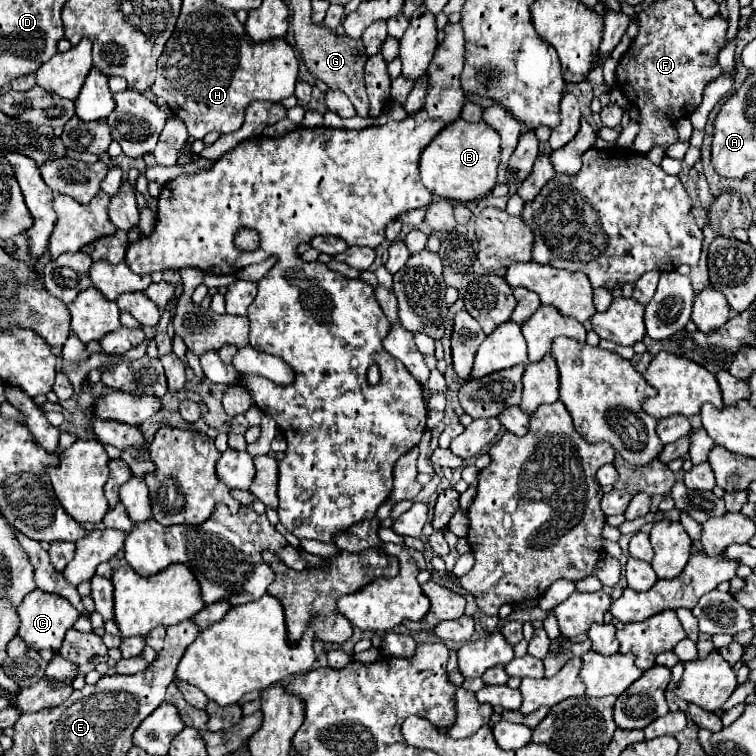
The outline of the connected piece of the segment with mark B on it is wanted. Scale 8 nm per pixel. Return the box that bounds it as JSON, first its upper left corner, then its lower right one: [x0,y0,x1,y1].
[420,119,500,203]

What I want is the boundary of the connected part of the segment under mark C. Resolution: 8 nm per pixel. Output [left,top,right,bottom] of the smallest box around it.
[18,589,78,651]

